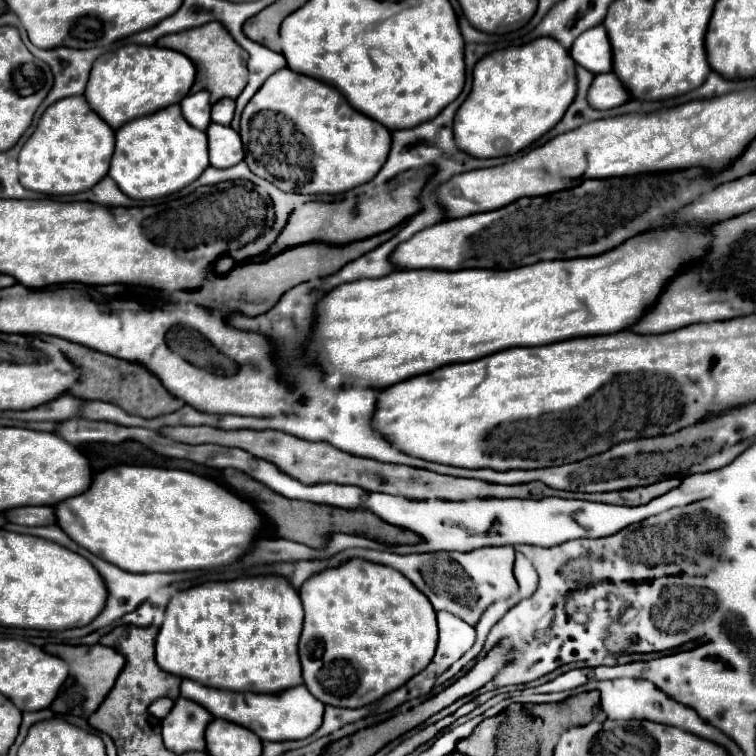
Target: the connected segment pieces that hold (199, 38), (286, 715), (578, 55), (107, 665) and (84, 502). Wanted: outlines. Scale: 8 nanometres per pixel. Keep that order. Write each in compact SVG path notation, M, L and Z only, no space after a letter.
M207 22L199 28L163 36L157 42L157 46L179 50L195 62L197 80L195 80L191 92L209 90L213 104L219 102L221 98L237 98L243 92L243 88L247 86L247 66L243 66L243 64L247 64L247 52L233 40L233 36L227 32L227 28L223 28L219 22Z
M185 678L181 684L181 696L199 702L215 718L225 718L229 722L247 726L261 740L271 742L307 738L323 722L323 702L313 698L305 684L299 684L293 690L283 690L279 694L235 694L231 690L211 690L207 686L199 686L199 682L191 682Z
M603 24L585 30L571 46L571 56L577 64L591 70L593 74L603 74L613 70L613 54L609 36Z
M47 644L45 650L49 654L55 654L55 656L69 662L69 676L81 688L81 694L59 694L57 700L51 704L55 714L75 714L75 716L83 716L83 718L91 716L91 712L95 712L101 706L101 702L105 700L105 696L113 688L119 672L123 670L123 664L125 664L123 654L119 654L115 648L103 646L103 644L93 644L93 646Z
M121 464L103 470L93 476L91 486L83 494L59 502L53 510L57 526L63 528L73 542L127 572L181 572L229 564L251 548L253 538L261 528L259 514L219 484L185 470L155 466Z

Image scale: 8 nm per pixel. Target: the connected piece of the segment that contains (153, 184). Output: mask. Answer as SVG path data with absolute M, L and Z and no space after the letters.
M173 104L155 114L135 118L117 130L109 176L127 196L135 200L153 200L179 192L187 184L195 182L207 166L207 134L193 128L183 118L181 106Z

